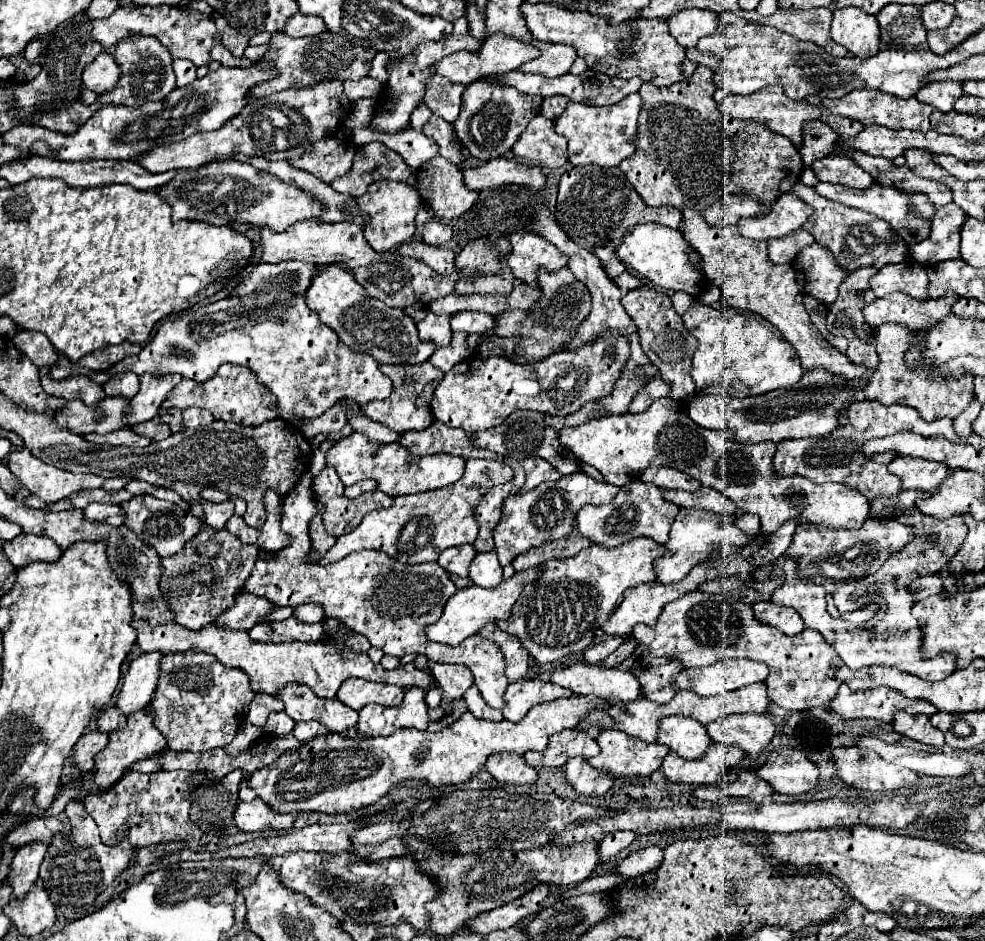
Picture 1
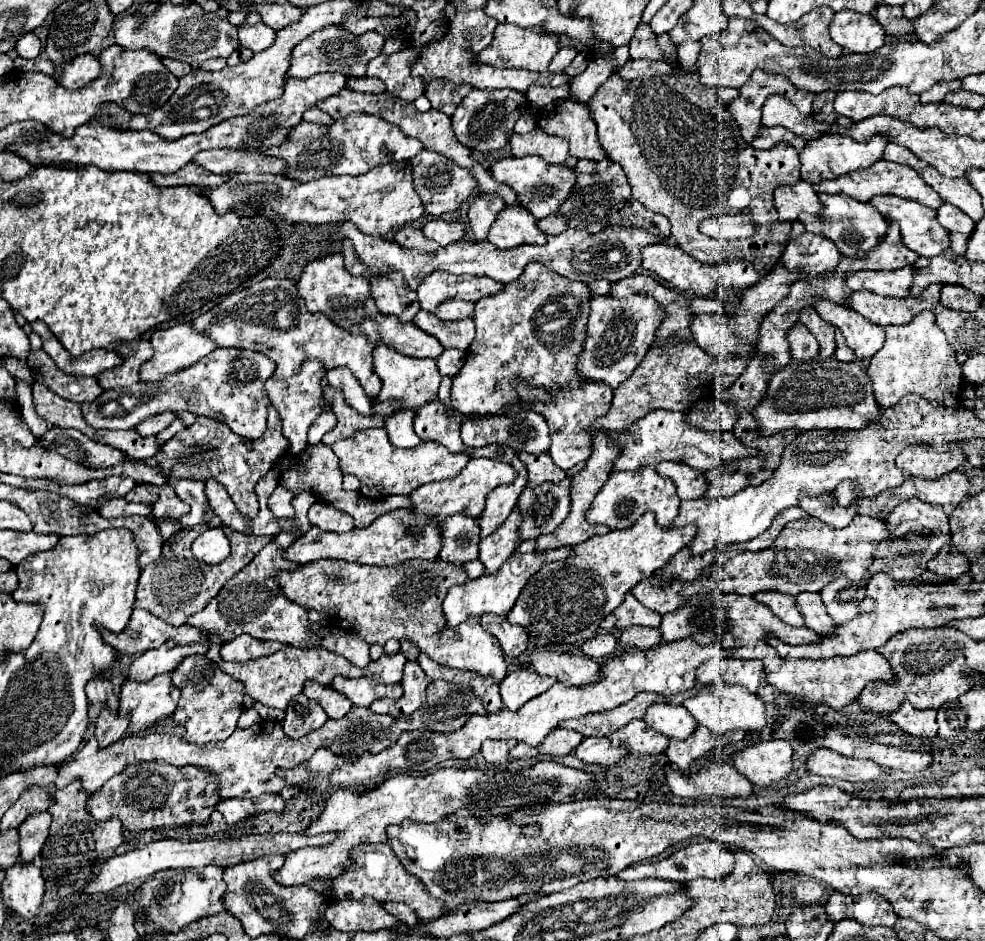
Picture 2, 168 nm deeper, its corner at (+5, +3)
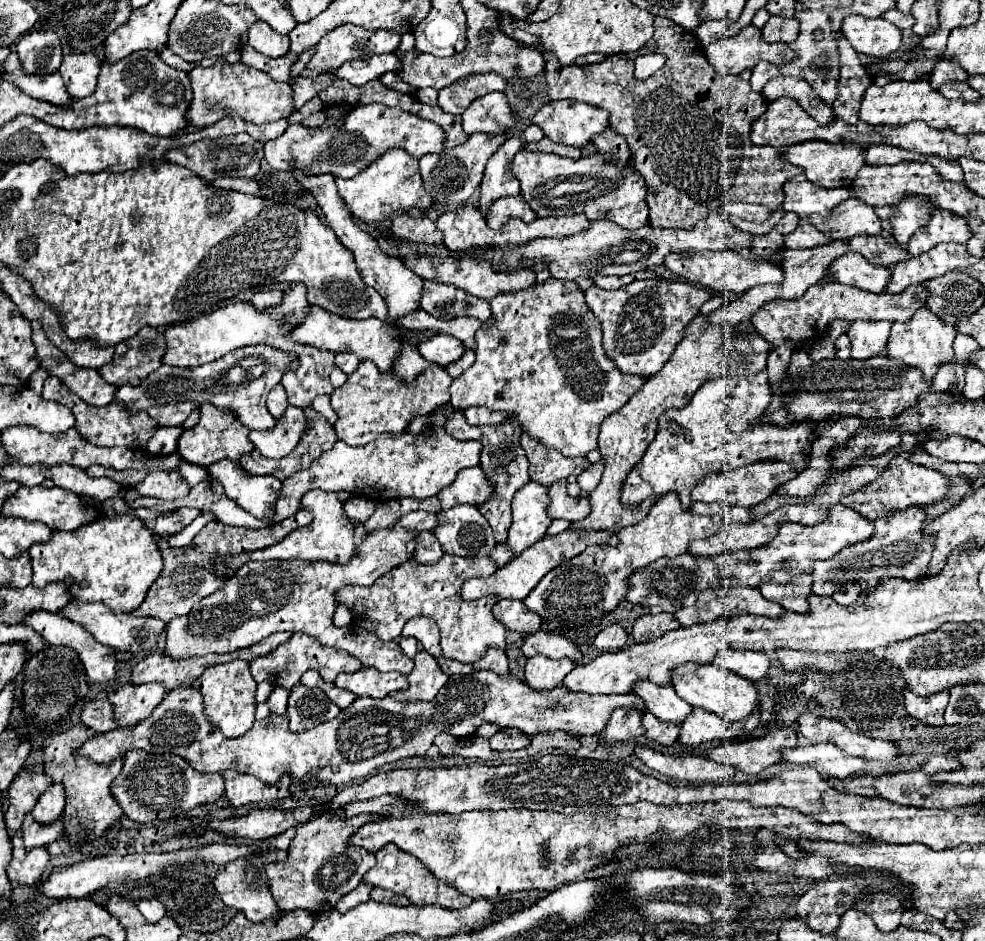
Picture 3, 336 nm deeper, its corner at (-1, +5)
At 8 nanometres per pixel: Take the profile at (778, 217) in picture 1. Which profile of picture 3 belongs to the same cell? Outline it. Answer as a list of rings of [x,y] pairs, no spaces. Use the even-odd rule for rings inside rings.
[[[798,179],[786,181],[784,193],[786,193],[786,201],[782,209],[792,211],[798,217],[808,217],[812,213],[826,217],[834,207],[838,207],[842,201],[850,197],[850,189],[846,187],[826,191],[826,187],[820,187],[810,181],[798,181]]]

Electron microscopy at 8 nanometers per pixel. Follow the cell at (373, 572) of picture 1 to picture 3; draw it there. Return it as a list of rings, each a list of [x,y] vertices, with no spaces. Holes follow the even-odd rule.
[[[442,555],[438,563],[430,565],[408,561],[402,567],[396,567],[394,571],[378,577],[370,587],[344,587],[342,591],[338,591],[338,601],[352,611],[354,623],[364,625],[368,631],[374,631],[374,635],[378,635],[382,641],[396,639],[402,633],[404,623],[416,615],[432,617],[440,627],[444,657],[460,663],[474,663],[486,653],[486,647],[490,645],[504,649],[506,629],[492,615],[496,595],[464,601],[462,583],[478,575],[492,575],[496,569],[498,565],[490,557],[472,559]]]

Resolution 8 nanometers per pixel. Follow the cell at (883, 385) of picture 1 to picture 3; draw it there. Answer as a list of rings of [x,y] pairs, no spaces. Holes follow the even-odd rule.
[[[920,307],[912,319],[904,323],[892,323],[892,333],[888,339],[888,357],[902,359],[902,363],[920,369],[926,381],[932,381],[940,361],[954,357],[952,351],[954,337],[956,337],[954,327],[942,323],[942,319],[938,319],[932,311],[926,311],[926,307]]]

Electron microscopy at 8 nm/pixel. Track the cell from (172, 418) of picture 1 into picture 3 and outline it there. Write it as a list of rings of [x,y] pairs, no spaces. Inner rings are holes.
[[[160,427],[148,441],[146,449],[154,455],[170,455],[178,447],[178,437],[182,435],[180,427]]]

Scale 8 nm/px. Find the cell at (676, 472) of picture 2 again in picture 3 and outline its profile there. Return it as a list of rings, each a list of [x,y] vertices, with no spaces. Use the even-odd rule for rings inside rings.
[[[780,461],[752,463],[752,465],[746,465],[736,471],[706,475],[706,479],[694,487],[692,501],[704,501],[704,503],[724,501],[724,503],[738,505],[738,507],[752,507],[752,505],[762,503],[766,497],[770,497],[782,485],[782,481],[794,479],[796,475],[798,475],[798,471],[794,467],[790,467],[788,463],[780,463]]]

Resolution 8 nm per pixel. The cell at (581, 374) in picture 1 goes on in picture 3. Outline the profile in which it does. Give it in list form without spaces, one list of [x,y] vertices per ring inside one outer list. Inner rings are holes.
[[[666,279],[632,281],[616,291],[592,285],[584,291],[584,295],[590,311],[594,311],[602,323],[606,355],[614,359],[622,373],[648,377],[656,375],[664,367],[676,345],[682,341],[686,325],[700,313],[700,307],[712,299],[706,289]]]

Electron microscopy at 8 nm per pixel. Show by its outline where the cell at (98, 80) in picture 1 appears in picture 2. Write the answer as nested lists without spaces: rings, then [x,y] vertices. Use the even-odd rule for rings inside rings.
[[[88,53],[88,55],[76,57],[76,61],[70,61],[68,65],[64,65],[64,69],[58,67],[54,77],[66,89],[80,89],[88,85],[90,81],[94,81],[100,73],[102,73],[102,67],[98,57]]]

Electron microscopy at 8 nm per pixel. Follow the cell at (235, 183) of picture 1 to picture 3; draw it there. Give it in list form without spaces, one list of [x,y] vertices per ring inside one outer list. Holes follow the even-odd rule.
[[[402,149],[386,151],[376,163],[368,165],[362,173],[350,179],[338,179],[338,193],[348,205],[354,219],[364,223],[384,221],[394,211],[404,211],[410,207],[428,209],[432,205],[430,195],[424,191],[424,183],[418,169],[418,159]]]

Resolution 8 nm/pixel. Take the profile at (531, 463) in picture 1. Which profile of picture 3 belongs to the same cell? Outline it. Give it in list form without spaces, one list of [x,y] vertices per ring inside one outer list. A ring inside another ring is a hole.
[[[522,439],[522,447],[530,461],[530,479],[542,485],[552,485],[570,475],[578,476],[592,463],[586,457],[564,457],[560,451],[544,447],[538,439]]]

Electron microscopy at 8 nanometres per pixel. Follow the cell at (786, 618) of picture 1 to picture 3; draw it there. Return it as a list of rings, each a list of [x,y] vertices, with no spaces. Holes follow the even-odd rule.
[[[808,573],[800,575],[800,577],[794,577],[786,583],[774,583],[774,581],[762,581],[760,585],[760,593],[774,601],[774,603],[780,603],[784,609],[788,611],[796,611],[796,613],[802,613],[802,611],[808,611],[808,595],[812,593],[810,587],[812,587],[812,579]]]

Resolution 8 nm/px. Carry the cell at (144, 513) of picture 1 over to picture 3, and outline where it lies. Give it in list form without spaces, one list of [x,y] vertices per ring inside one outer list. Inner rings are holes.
[[[178,469],[172,473],[168,471],[150,471],[144,481],[136,485],[140,495],[156,497],[156,499],[176,499],[178,495],[186,495],[190,491],[190,485],[180,475]]]

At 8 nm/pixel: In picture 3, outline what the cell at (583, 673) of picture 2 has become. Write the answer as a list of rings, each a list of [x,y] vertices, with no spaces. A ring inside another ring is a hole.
[[[544,631],[526,633],[524,643],[522,643],[522,653],[526,657],[546,655],[550,659],[568,657],[568,659],[574,659],[574,661],[578,661],[582,657],[578,647],[570,639],[566,639],[562,635],[554,635],[554,633],[544,633]]]

